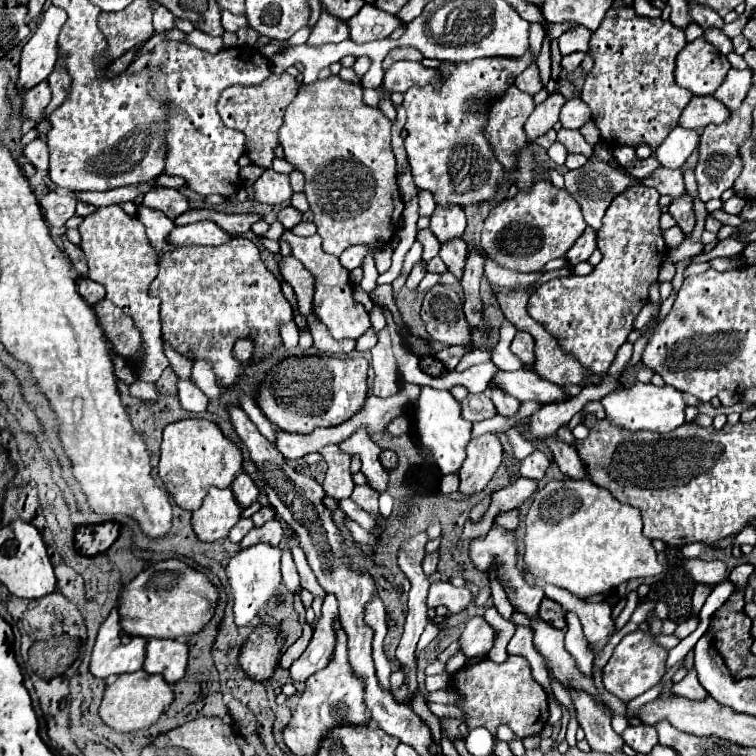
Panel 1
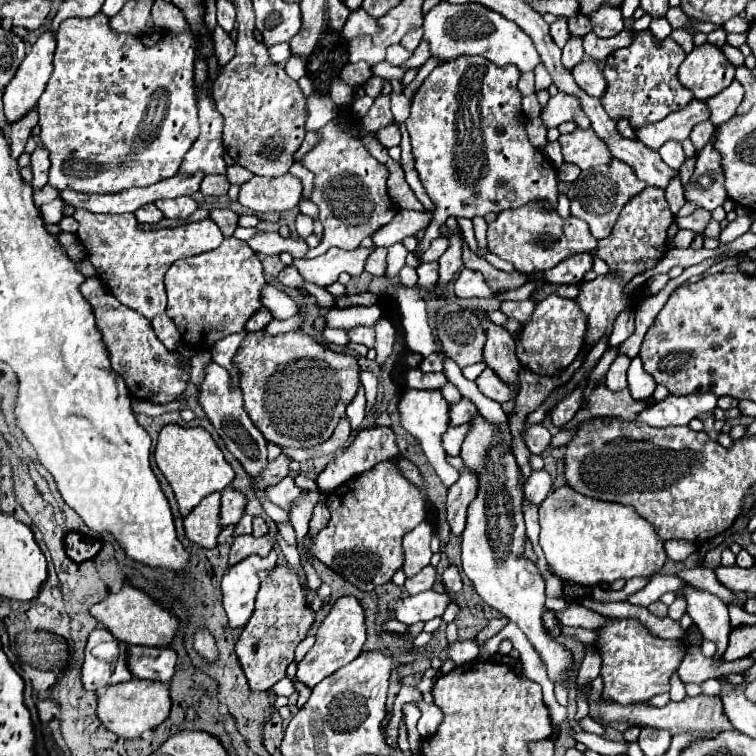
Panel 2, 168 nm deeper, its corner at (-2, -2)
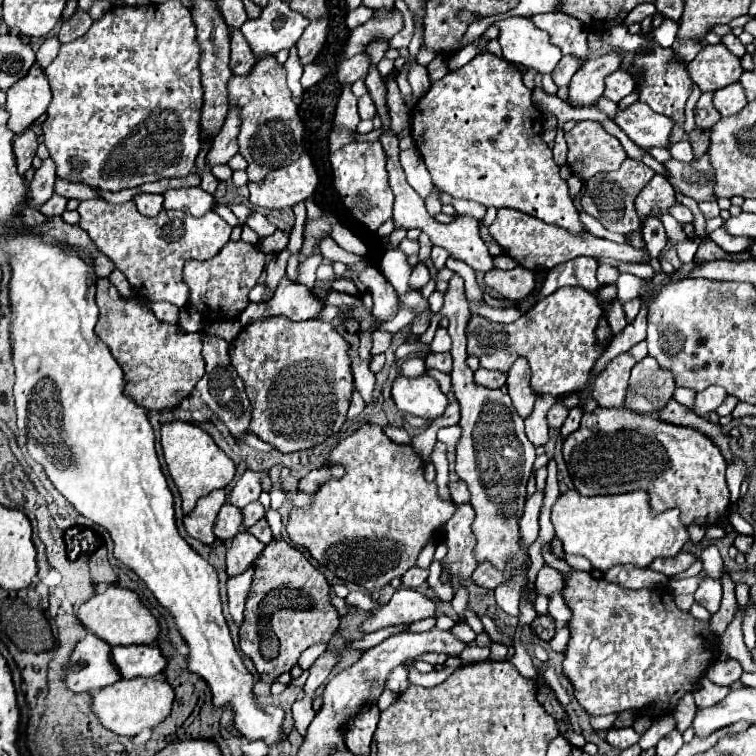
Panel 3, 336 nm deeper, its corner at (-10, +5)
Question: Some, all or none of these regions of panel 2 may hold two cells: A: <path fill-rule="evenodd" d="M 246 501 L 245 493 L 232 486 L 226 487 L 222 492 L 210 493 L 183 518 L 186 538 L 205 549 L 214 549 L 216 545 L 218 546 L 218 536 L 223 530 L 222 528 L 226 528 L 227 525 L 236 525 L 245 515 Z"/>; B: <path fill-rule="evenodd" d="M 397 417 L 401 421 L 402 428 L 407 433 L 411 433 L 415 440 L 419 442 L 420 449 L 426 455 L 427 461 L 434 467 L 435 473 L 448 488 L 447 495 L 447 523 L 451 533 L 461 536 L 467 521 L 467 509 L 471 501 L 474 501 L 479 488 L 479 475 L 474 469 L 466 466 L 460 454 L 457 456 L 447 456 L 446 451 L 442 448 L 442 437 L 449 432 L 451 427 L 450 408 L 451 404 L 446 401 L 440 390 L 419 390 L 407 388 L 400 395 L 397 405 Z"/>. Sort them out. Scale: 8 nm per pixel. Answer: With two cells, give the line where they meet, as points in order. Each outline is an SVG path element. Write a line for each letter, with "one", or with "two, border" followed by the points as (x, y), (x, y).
A: two, border (221, 492), (220, 524), (223, 527)
B: two, border (448, 457), (449, 463), (458, 474), (456, 480), (448, 488)

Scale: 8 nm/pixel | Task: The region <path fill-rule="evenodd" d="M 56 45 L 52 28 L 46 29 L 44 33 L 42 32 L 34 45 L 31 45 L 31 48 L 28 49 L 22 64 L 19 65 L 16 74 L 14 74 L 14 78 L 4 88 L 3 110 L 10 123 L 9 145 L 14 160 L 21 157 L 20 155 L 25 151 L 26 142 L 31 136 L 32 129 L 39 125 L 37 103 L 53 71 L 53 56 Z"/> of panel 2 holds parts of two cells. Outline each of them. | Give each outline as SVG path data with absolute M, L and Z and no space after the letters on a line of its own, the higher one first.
M52 28L46 29L38 37L34 45L31 45L31 48L28 49L22 64L19 65L16 74L14 74L14 78L6 84L3 94L3 110L10 124L18 121L18 119L21 119L21 117L24 117L29 112L29 109L37 106L38 100L53 71L53 56L56 45L55 34Z
M37 106L29 109L24 117L10 124L9 145L14 160L18 160L25 151L27 139L30 138L32 129L37 125L39 125L39 109Z

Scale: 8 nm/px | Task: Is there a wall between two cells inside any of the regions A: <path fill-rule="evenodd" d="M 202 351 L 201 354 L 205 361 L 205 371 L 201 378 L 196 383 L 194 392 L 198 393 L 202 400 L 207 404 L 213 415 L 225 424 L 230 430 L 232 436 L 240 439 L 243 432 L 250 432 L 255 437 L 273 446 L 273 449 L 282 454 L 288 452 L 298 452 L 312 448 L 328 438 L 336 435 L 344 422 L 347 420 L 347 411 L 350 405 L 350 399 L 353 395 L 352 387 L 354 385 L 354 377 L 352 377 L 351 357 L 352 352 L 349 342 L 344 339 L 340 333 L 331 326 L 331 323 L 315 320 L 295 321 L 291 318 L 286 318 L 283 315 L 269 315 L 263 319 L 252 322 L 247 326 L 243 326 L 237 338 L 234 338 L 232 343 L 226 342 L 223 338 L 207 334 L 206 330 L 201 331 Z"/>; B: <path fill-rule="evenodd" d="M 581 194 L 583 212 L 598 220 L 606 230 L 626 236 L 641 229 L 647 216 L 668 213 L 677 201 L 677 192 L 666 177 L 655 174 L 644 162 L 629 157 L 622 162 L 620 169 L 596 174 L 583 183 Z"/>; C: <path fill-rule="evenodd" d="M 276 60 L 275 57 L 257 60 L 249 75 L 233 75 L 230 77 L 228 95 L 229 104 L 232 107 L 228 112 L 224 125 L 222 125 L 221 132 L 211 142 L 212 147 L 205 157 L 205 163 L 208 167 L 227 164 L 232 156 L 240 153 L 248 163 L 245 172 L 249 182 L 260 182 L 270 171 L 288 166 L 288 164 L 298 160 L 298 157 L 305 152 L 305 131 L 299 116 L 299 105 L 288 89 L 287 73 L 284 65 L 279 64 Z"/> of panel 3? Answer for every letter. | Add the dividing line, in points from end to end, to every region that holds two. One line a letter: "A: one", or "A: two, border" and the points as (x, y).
A: two, border (230, 343), (228, 354), (231, 365), (250, 400), (247, 430)
B: two, border (655, 174), (635, 197), (634, 207), (641, 221)
C: two, border (232, 106), (236, 106), (240, 110), (241, 121), (236, 139), (239, 152)

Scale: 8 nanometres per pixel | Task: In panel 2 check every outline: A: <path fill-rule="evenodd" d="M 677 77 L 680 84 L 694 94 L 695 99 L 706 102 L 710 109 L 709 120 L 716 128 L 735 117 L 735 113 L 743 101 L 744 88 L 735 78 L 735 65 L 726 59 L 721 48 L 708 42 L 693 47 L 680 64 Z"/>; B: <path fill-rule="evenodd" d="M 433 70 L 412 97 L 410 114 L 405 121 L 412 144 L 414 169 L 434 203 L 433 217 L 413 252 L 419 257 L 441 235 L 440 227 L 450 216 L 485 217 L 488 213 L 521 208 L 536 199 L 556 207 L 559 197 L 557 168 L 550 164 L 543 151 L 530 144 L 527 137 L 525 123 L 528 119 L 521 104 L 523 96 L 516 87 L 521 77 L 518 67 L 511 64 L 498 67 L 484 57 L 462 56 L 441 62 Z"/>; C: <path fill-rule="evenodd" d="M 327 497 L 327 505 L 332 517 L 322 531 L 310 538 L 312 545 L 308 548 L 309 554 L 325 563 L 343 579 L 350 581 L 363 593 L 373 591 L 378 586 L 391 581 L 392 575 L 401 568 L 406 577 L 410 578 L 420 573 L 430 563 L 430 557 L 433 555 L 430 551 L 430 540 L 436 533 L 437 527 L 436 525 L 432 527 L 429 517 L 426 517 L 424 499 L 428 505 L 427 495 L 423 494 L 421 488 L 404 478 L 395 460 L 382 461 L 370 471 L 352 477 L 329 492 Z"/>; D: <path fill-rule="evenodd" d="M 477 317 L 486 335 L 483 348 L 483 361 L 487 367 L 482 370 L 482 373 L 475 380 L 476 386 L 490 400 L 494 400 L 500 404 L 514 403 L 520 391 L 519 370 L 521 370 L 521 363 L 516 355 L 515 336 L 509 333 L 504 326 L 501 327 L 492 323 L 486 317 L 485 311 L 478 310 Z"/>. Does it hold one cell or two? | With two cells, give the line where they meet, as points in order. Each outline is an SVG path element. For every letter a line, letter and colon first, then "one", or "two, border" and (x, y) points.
A: two, border (735, 78), (728, 86), (704, 101)
B: one
C: two, border (428, 520), (418, 523), (402, 538), (401, 567)
D: two, border (487, 367), (489, 366), (499, 378), (518, 384)

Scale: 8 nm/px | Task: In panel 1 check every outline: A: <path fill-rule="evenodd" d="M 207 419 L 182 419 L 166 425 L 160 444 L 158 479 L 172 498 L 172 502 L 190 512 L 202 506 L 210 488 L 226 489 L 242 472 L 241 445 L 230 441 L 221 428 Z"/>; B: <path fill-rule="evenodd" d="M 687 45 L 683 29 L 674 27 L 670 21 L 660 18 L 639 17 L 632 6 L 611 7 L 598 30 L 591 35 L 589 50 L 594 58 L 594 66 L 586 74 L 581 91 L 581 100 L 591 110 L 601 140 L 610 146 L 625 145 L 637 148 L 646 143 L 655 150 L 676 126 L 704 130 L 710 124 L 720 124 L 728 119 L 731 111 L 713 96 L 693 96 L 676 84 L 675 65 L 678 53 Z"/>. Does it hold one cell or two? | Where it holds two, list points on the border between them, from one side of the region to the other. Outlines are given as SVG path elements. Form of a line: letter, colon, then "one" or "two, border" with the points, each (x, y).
A: one
B: two, border (693, 96), (681, 110), (676, 122), (677, 125)

